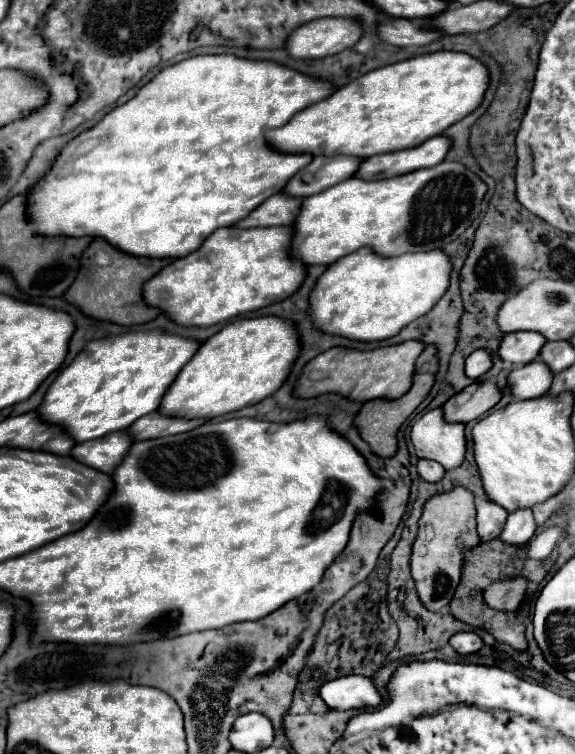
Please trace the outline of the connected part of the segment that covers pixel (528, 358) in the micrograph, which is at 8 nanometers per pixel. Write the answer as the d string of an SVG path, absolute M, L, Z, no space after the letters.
M510 332L502 338L498 354L504 362L528 364L538 358L538 352L546 342L548 340L542 340L536 332Z

